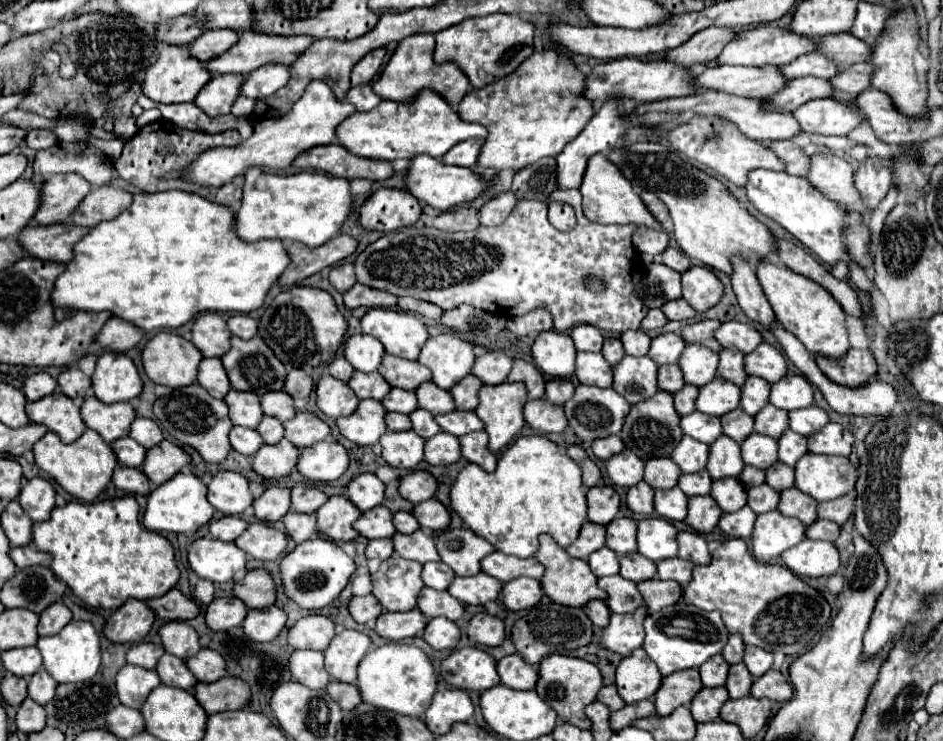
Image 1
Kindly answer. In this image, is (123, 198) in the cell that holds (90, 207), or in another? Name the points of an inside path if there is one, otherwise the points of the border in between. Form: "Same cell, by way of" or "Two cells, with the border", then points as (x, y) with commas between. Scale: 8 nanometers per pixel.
Same cell, by way of (105, 202)

